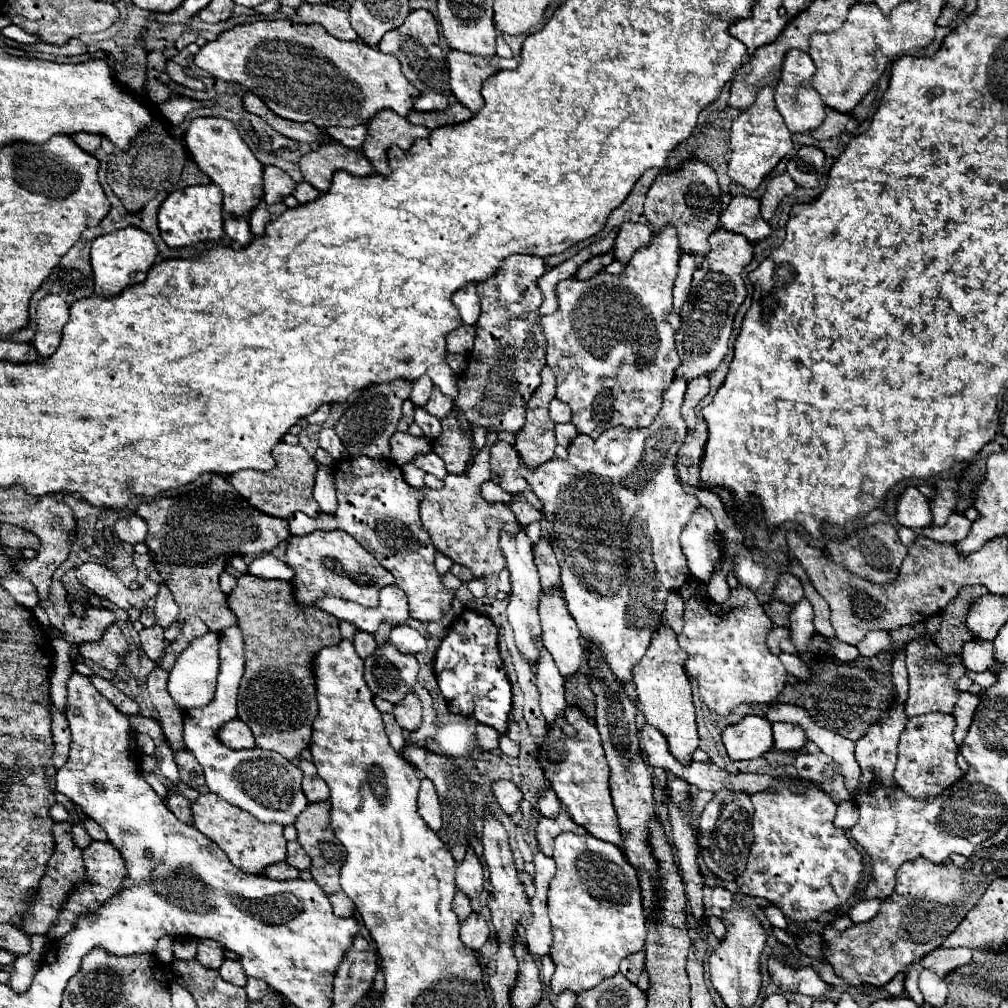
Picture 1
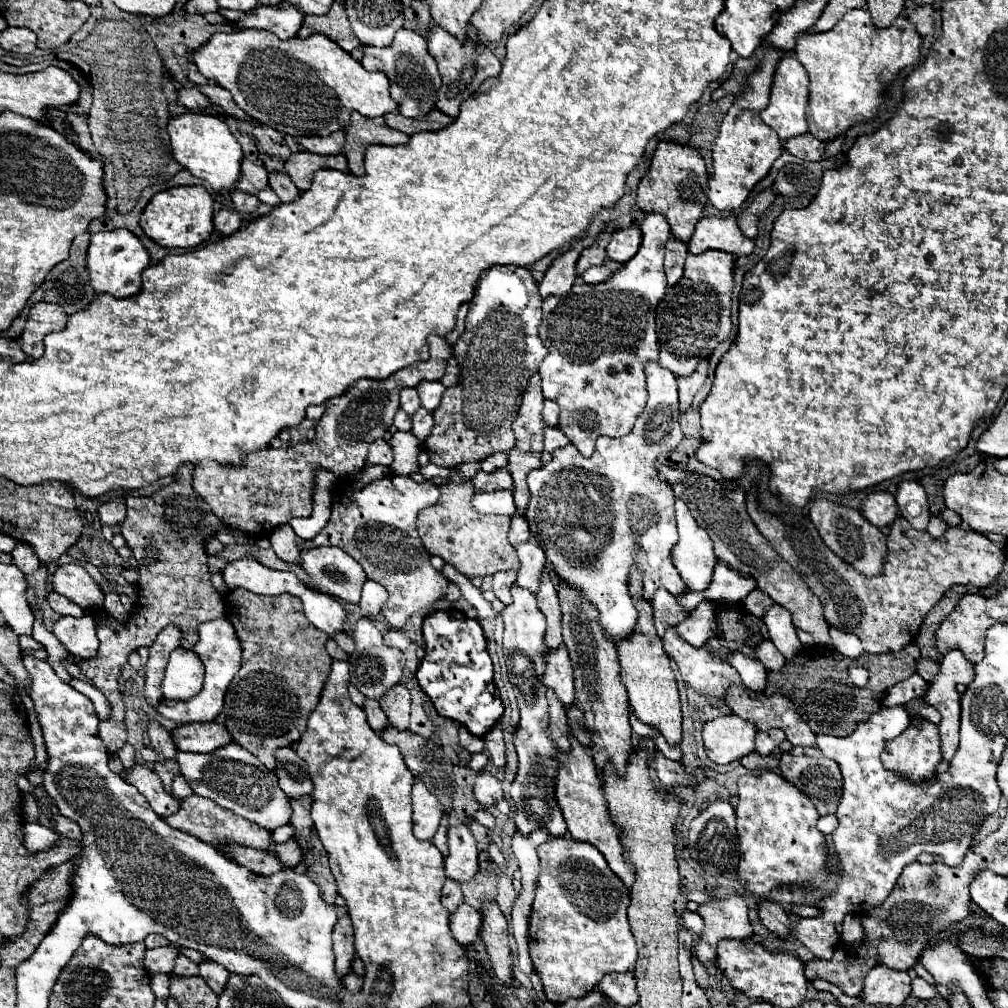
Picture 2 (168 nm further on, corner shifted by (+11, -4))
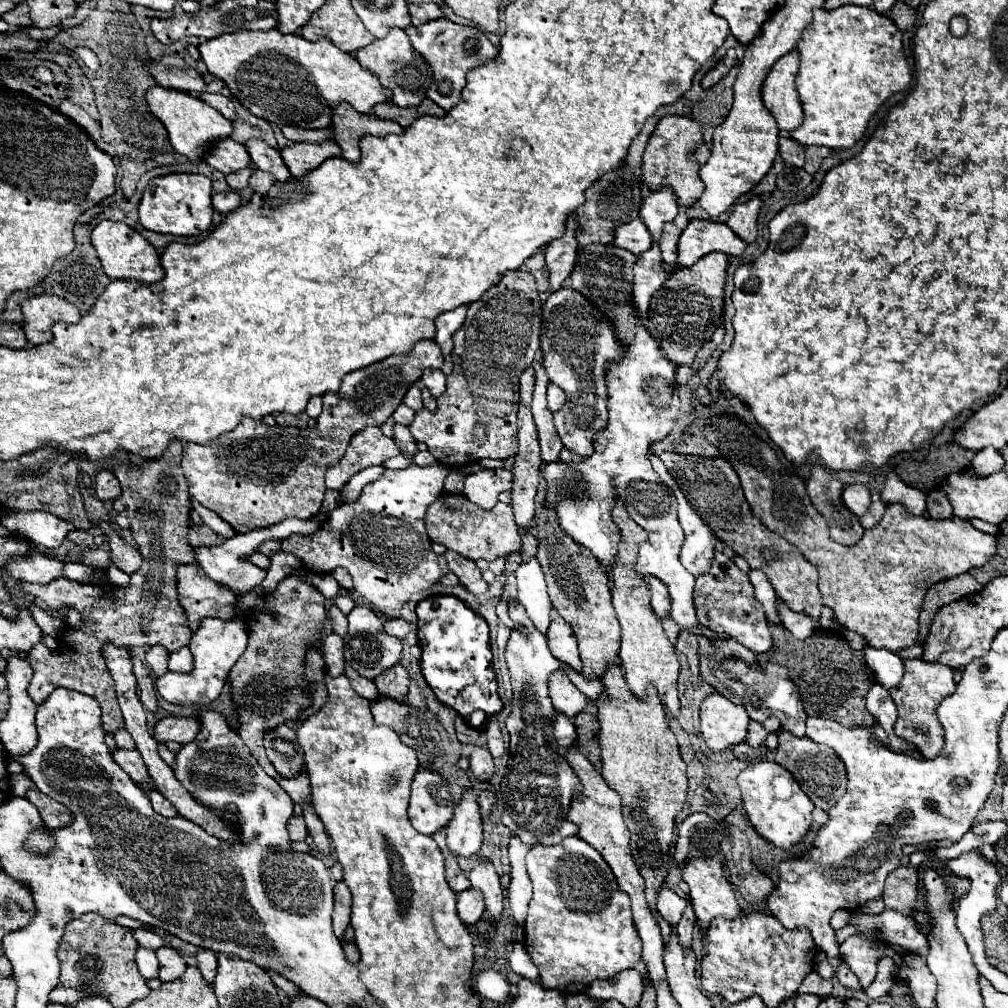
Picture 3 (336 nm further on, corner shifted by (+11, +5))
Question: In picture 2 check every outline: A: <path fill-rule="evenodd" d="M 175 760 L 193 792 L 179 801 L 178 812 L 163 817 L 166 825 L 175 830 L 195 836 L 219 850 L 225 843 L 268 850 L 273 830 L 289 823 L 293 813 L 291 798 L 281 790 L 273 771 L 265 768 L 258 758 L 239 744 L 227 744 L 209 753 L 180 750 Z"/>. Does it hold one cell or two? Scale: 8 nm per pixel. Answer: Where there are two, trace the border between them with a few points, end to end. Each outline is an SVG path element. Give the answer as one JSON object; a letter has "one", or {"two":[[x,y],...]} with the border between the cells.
{"A":{"two":[[193,793],[208,797],[223,808],[249,818],[270,833]]}}

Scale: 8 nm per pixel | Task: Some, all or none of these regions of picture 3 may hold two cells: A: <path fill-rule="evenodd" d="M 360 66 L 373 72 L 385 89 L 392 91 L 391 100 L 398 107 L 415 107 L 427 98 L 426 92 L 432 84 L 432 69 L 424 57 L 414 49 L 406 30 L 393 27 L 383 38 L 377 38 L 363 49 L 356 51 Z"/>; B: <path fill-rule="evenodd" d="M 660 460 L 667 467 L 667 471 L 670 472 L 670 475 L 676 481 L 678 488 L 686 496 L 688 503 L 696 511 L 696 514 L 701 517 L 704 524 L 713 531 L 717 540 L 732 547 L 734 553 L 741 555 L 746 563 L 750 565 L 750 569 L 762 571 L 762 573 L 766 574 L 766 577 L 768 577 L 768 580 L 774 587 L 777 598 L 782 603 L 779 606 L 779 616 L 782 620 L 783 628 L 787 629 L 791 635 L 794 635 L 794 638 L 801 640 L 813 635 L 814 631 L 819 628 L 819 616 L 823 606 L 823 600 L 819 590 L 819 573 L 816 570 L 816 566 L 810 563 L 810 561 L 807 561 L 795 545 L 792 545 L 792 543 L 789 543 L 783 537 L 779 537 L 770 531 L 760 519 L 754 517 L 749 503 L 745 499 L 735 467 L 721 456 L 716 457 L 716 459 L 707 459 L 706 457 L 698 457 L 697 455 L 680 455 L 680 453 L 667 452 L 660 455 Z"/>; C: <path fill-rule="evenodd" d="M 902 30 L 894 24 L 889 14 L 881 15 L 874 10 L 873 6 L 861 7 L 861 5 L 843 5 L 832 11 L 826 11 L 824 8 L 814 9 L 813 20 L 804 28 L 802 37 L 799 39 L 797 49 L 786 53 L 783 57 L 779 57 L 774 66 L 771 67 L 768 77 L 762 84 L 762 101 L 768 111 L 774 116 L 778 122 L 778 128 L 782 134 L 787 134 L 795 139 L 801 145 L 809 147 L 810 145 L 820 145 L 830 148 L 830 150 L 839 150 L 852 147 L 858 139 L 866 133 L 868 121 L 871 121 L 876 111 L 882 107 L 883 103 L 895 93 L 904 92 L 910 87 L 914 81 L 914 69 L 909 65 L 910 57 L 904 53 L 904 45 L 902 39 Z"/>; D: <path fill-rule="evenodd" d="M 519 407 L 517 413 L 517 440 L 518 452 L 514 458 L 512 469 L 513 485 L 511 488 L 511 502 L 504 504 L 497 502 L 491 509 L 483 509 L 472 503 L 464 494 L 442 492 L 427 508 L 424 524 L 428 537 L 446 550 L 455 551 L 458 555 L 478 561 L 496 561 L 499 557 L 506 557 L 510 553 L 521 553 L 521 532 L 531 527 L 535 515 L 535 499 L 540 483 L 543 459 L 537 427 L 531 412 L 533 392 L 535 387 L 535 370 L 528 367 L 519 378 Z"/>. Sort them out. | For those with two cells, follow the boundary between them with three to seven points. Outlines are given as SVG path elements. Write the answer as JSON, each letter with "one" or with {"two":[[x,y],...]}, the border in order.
{"A":"one","B":{"two":[[781,604],[786,605],[795,612],[802,612],[818,620]]},"C":{"two":[[797,49],[799,62],[795,89],[803,109],[803,121],[796,128],[786,133]]},"D":{"two":[[510,504],[514,520],[522,530]]}}

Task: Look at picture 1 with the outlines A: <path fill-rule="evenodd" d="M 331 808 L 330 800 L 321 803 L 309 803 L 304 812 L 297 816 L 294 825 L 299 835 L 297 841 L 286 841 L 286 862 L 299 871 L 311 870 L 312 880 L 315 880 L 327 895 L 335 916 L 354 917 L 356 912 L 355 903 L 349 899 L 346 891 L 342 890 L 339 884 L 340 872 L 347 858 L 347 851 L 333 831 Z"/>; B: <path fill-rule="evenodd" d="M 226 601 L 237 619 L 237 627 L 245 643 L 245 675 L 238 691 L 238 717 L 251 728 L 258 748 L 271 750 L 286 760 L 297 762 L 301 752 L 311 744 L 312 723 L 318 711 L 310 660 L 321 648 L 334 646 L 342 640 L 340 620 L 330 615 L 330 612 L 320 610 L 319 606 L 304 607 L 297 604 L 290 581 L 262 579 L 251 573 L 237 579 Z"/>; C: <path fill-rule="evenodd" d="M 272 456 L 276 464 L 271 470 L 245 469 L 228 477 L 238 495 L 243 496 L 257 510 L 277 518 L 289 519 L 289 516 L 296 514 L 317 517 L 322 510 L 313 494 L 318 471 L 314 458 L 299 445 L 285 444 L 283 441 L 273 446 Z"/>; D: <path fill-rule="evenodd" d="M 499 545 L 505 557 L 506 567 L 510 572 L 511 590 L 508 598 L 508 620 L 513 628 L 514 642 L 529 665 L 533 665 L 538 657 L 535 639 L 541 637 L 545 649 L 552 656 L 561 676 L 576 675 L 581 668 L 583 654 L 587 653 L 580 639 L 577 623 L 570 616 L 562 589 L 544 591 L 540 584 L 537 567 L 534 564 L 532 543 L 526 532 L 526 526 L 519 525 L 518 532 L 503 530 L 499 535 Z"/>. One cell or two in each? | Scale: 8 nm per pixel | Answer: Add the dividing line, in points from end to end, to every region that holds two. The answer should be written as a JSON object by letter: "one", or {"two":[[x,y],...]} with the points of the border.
{"A":{"two":[[295,841],[307,854],[310,860],[310,868]]},"B":"one","C":"one","D":{"two":[[543,590],[537,602],[537,612],[541,628],[540,636]]}}

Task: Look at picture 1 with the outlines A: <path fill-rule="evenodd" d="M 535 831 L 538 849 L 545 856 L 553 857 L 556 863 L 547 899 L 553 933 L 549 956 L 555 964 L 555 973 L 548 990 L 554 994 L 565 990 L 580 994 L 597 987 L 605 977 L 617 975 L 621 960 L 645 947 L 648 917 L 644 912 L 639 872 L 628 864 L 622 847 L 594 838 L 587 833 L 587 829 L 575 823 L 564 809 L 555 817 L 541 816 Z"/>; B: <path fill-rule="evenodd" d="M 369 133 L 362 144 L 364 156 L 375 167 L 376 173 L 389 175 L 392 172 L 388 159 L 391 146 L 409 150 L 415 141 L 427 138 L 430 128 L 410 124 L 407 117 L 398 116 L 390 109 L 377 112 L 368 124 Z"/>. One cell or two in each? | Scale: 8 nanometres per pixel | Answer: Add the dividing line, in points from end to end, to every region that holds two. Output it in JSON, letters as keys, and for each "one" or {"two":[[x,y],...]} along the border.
{"A":{"two":[[587,834],[561,833],[553,841],[552,856]]},"B":"one"}

